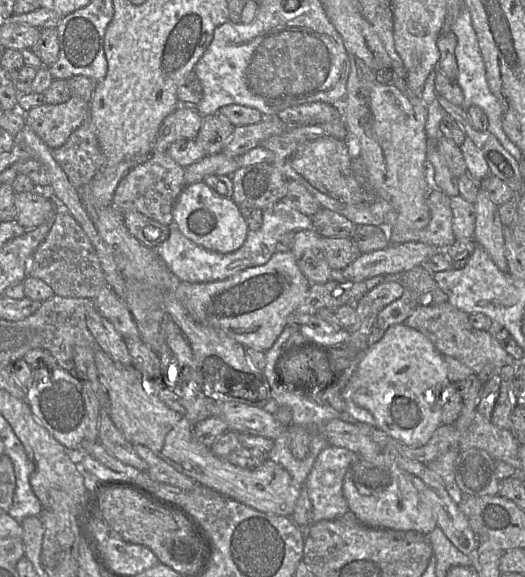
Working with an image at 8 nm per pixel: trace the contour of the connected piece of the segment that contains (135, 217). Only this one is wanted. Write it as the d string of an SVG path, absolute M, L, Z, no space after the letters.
M125 212L123 219L127 230L149 248L156 249L169 237L169 226L161 224L139 212Z

